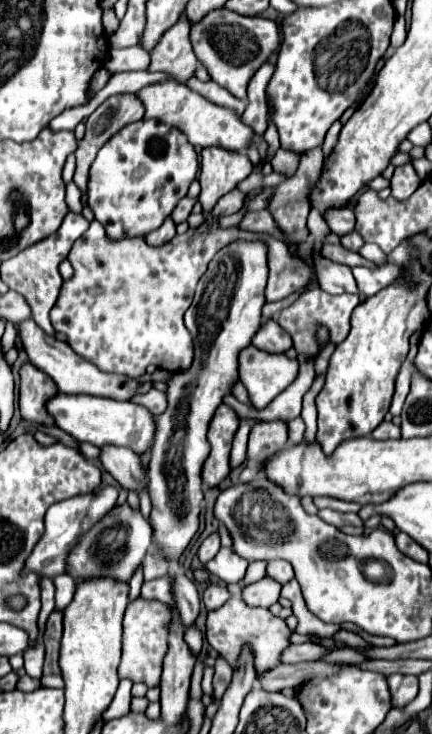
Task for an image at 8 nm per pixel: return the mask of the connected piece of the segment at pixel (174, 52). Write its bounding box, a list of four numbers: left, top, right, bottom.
[149,13,197,83]

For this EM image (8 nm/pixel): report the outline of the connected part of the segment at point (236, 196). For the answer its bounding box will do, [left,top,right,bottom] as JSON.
[213,189,247,217]

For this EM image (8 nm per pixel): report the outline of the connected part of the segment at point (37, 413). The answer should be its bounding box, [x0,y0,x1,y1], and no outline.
[19,363,57,425]

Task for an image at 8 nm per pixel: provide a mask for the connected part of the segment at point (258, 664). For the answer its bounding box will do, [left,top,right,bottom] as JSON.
[205,597,291,675]

